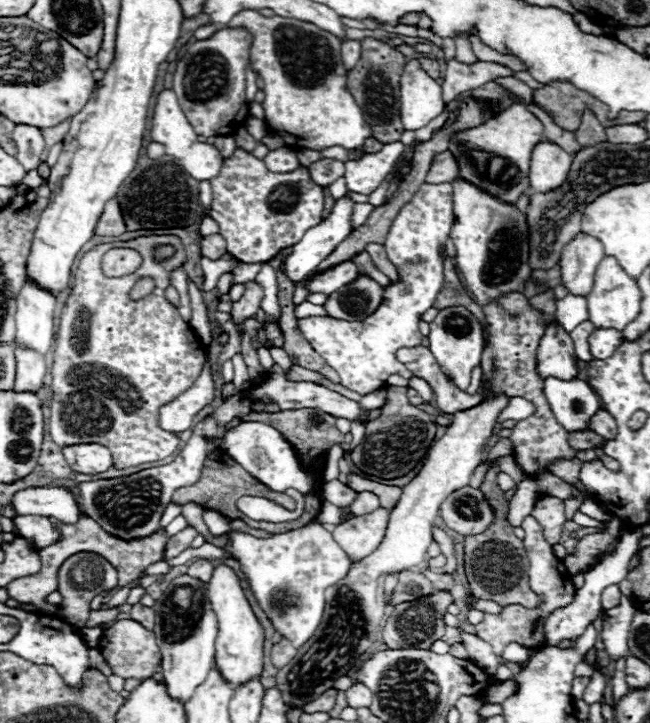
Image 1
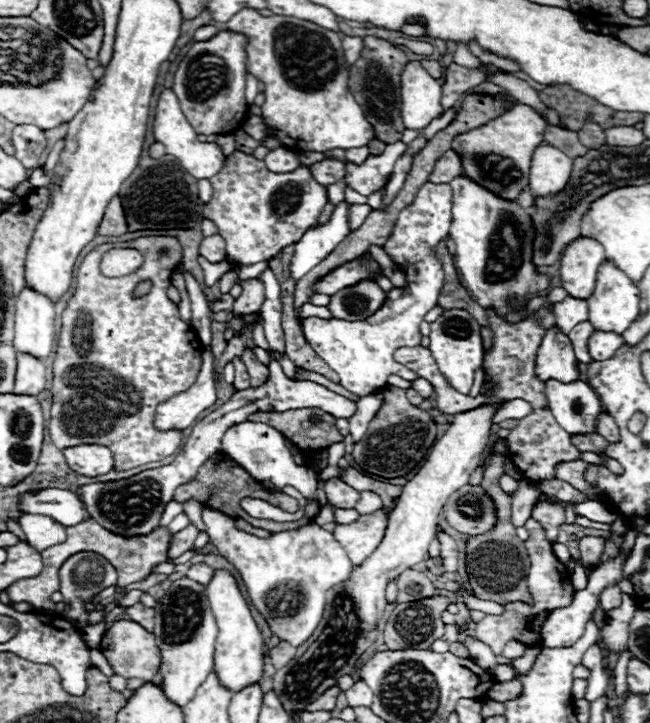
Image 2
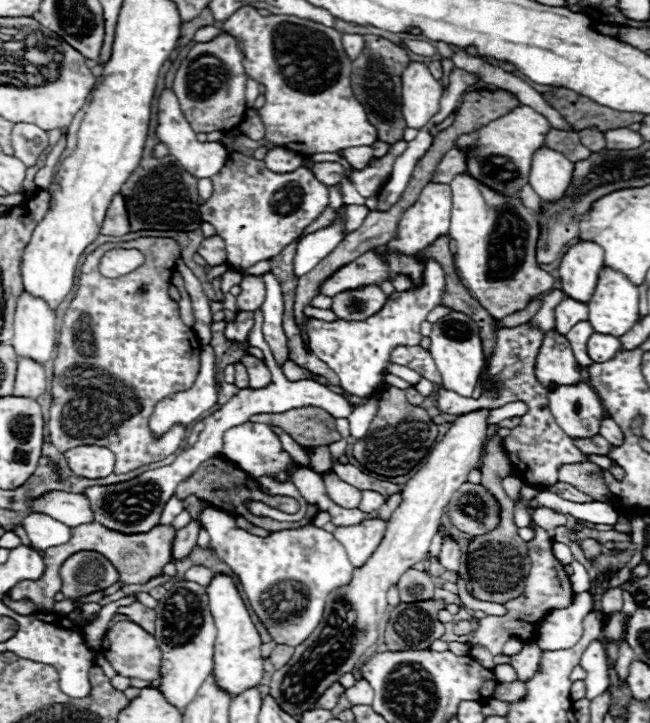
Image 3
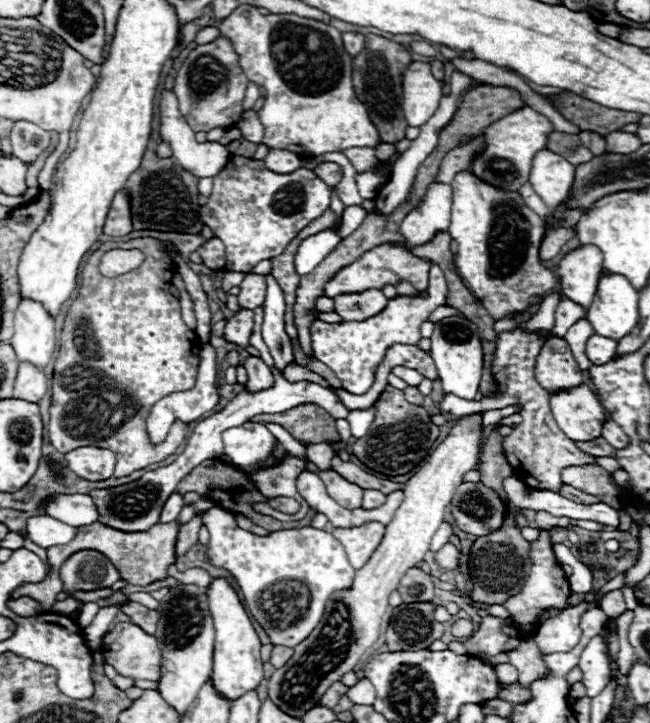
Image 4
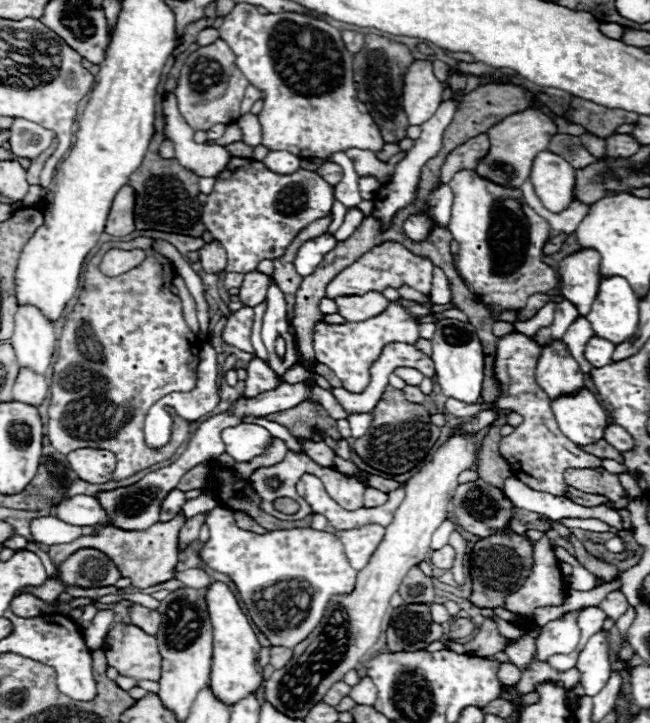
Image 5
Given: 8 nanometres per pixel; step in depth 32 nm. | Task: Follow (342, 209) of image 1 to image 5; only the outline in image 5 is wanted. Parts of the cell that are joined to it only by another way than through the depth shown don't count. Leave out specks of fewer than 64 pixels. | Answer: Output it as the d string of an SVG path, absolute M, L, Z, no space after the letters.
M326 232L320 234L320 236L316 236L316 238L306 240L306 242L300 246L300 250L298 250L296 258L294 258L294 268L296 268L296 272L298 272L300 276L312 274L312 272L316 270L316 266L324 260L324 256L326 256L330 250L334 250L336 244L338 244L338 240L336 240L334 236L330 236L330 234L326 234Z

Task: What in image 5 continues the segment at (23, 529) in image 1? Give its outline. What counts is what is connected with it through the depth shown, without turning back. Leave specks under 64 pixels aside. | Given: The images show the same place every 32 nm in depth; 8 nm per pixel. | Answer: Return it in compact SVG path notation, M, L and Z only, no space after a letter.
M42 516L42 518L34 518L30 522L30 534L34 542L40 542L44 546L52 546L52 544L68 544L72 540L76 540L82 534L90 534L92 526L86 528L78 528L78 526L70 526L64 524L62 520L54 518L54 516Z

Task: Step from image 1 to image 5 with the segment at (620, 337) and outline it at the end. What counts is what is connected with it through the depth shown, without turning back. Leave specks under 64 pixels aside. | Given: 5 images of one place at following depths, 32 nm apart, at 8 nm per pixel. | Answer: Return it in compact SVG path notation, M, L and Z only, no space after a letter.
M592 336L586 344L586 360L598 368L598 366L606 366L608 362L612 362L612 354L614 354L614 348L616 344L612 344L610 340L606 338L598 338L598 336Z

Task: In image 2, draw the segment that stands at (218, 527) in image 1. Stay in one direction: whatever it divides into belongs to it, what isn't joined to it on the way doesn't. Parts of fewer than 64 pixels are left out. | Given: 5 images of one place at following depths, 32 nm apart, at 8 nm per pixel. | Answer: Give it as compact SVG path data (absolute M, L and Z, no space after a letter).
M204 508L202 518L210 542L220 550L220 556L230 560L242 574L252 604L264 614L272 632L296 648L306 642L322 620L326 590L338 582L344 582L352 570L352 562L346 558L334 536L322 526L310 522L298 530L258 538L234 528L232 518L218 514L218 510Z

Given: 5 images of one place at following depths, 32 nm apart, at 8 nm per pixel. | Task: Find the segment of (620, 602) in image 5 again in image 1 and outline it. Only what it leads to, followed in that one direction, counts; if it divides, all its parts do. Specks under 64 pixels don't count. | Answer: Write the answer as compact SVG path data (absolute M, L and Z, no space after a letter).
M612 584L612 586L608 586L606 590L602 590L602 606L604 606L604 610L610 610L610 608L614 608L614 606L618 606L620 604L620 590L618 590L618 586L616 584Z

